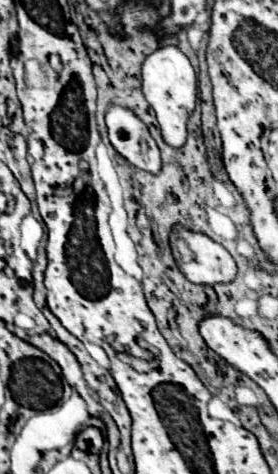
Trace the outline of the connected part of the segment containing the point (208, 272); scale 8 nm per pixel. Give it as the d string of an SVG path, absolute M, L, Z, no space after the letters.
M172 234L170 244L178 260L178 266L190 282L218 284L234 280L236 262L232 260L230 252L214 240L208 240L208 256L190 256L190 236L176 236L174 240Z

